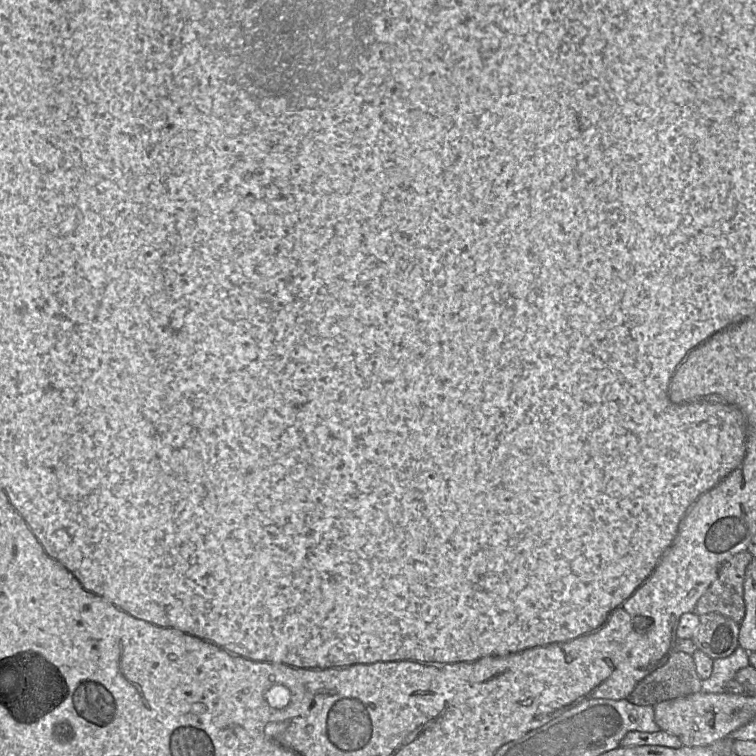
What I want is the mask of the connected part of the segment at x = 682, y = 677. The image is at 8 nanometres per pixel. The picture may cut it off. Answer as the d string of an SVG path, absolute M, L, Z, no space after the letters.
M673 651L660 668L643 678L627 697L635 705L656 704L701 691L702 680L697 674L692 656Z

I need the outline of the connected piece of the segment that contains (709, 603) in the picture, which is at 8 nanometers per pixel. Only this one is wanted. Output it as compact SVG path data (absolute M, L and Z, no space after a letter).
M746 550L725 562L716 580L698 600L694 612L698 616L718 613L740 624L745 616L745 573L753 558Z

